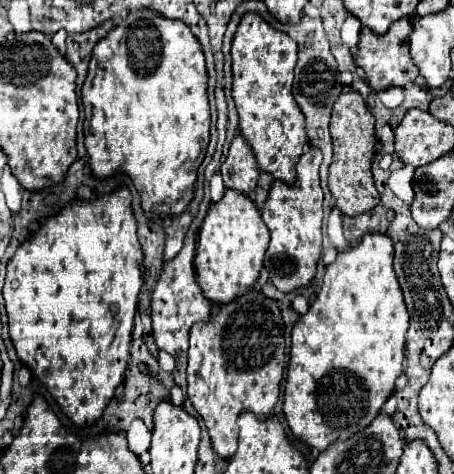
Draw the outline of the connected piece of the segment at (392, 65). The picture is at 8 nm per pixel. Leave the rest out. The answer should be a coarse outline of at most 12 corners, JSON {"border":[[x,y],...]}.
{"border":[[409,17],[387,33],[361,29],[357,65],[375,89],[409,87]]}

